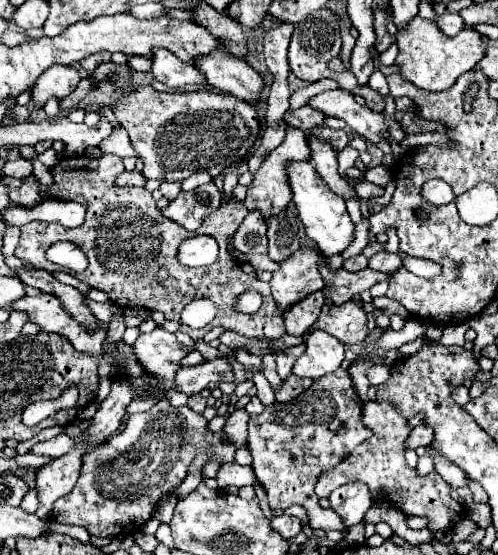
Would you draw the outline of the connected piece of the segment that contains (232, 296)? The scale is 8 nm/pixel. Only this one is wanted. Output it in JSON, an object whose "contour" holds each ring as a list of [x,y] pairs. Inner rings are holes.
{"contour":[[[80,155],[80,157],[64,157],[52,169],[50,175],[54,183],[46,191],[46,199],[60,199],[60,201],[78,201],[86,207],[86,219],[78,229],[70,229],[58,223],[44,223],[32,221],[20,227],[20,243],[16,247],[16,257],[30,263],[32,267],[46,269],[53,272],[73,271],[59,265],[50,265],[46,261],[46,249],[56,241],[70,241],[82,245],[82,251],[88,257],[88,267],[82,272],[75,272],[74,276],[84,279],[90,287],[104,291],[112,303],[118,307],[138,307],[138,309],[152,309],[162,311],[166,319],[180,321],[182,309],[194,299],[210,299],[218,307],[218,315],[214,321],[200,329],[200,339],[212,327],[224,327],[228,331],[236,331],[248,339],[262,339],[274,341],[286,333],[284,321],[280,311],[276,311],[276,301],[272,299],[270,291],[258,291],[262,295],[260,311],[252,315],[240,315],[236,311],[236,299],[246,291],[260,289],[262,283],[256,275],[246,275],[240,263],[228,253],[228,237],[234,235],[238,225],[244,221],[248,209],[236,199],[222,201],[222,207],[216,209],[200,227],[198,233],[192,233],[178,223],[164,219],[162,211],[156,207],[152,193],[146,187],[118,187],[116,179],[124,173],[122,159],[118,155],[102,155],[98,159]],[[194,235],[210,235],[220,245],[220,257],[210,267],[186,267],[178,261],[178,245]],[[168,267],[170,277],[164,283],[154,283],[156,269]]]}

